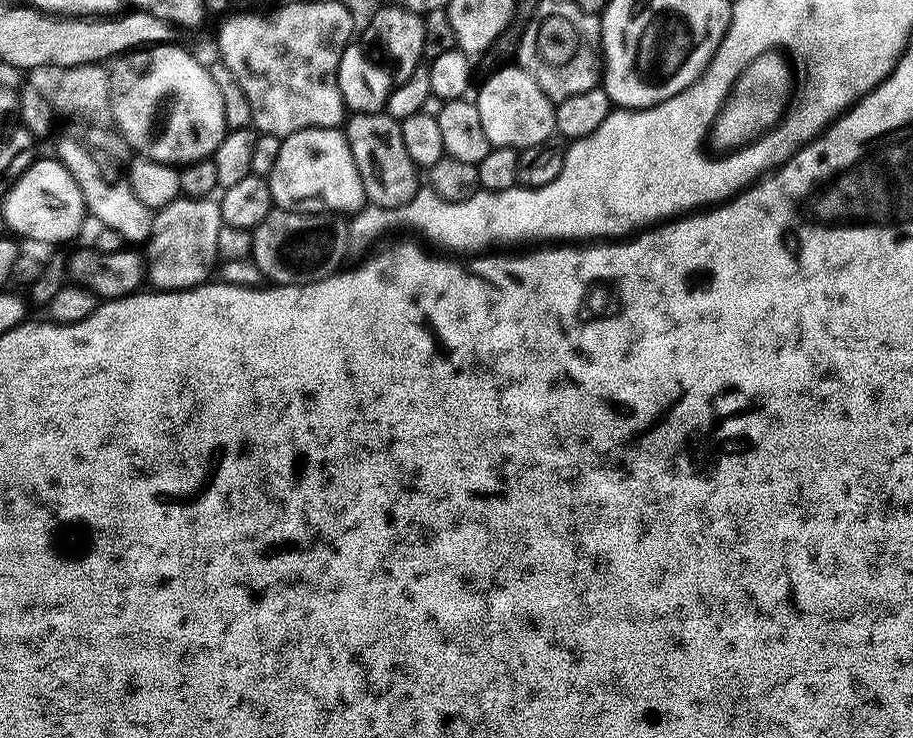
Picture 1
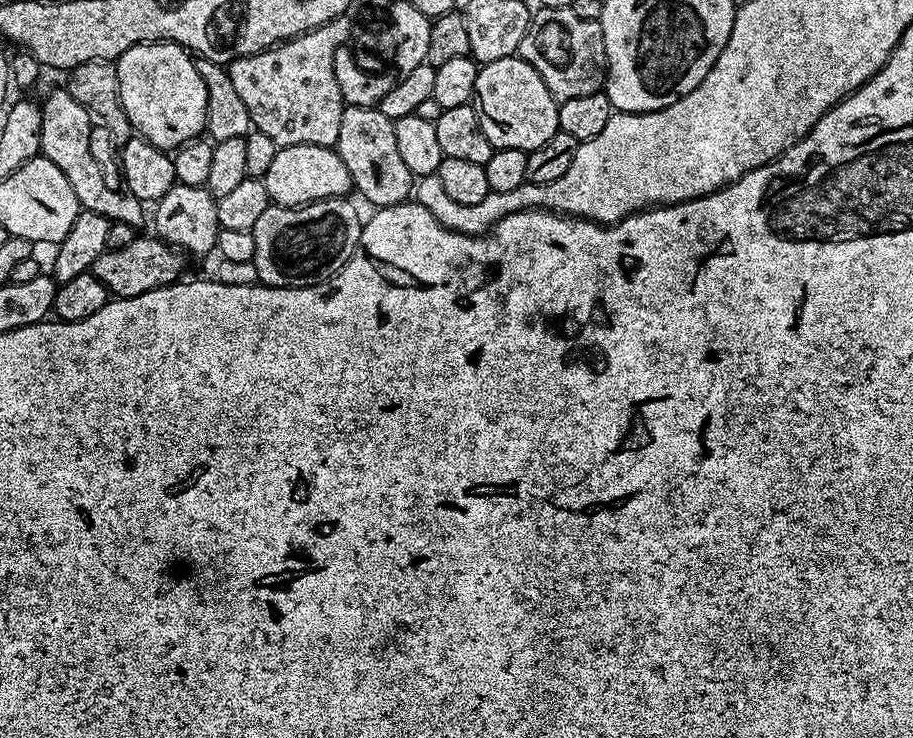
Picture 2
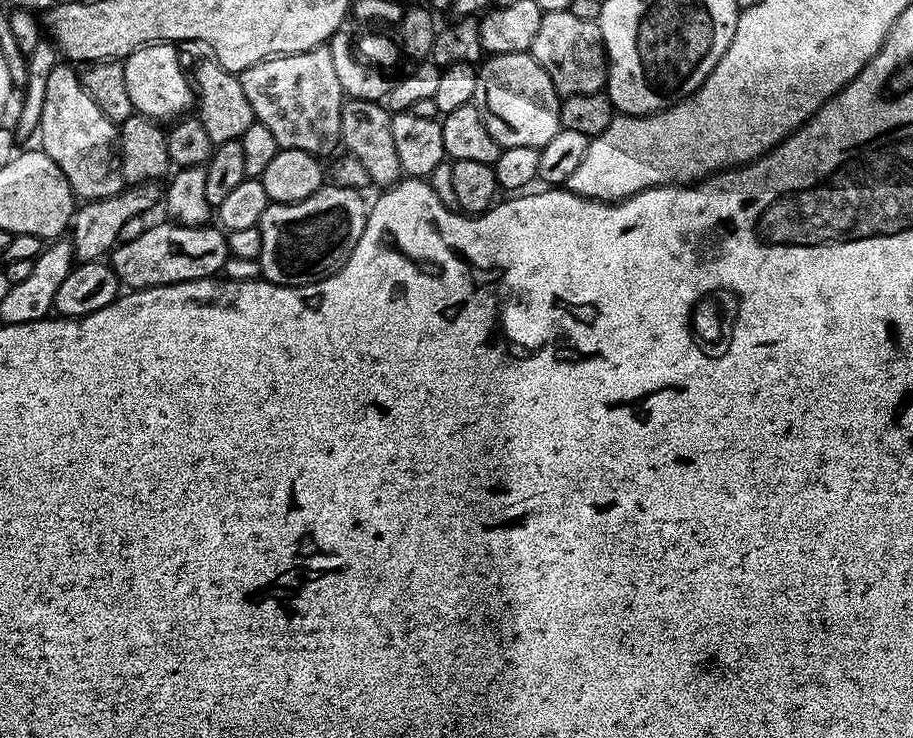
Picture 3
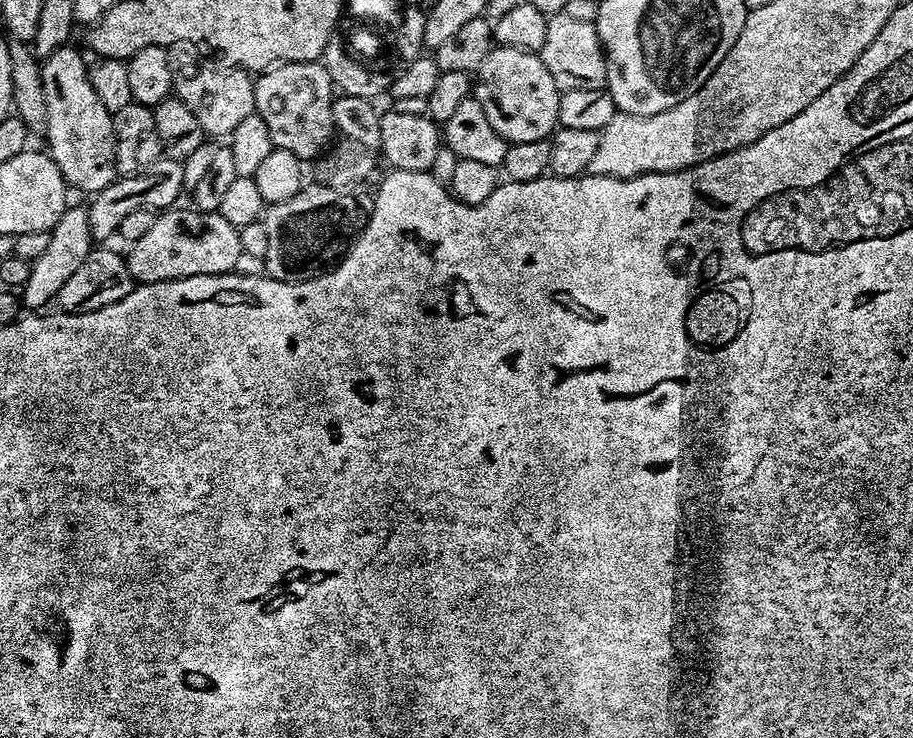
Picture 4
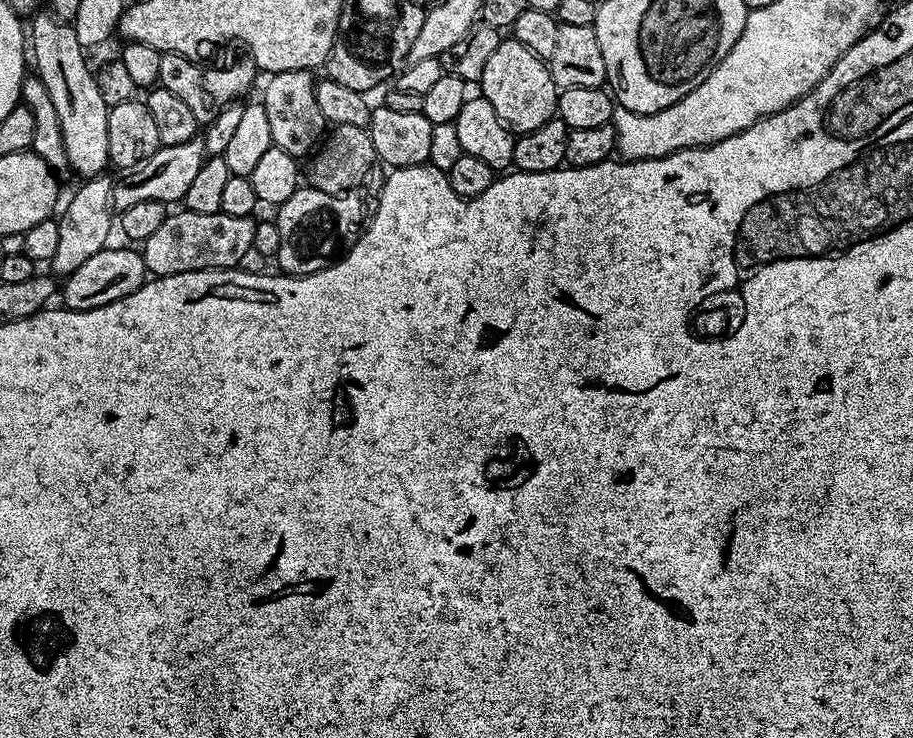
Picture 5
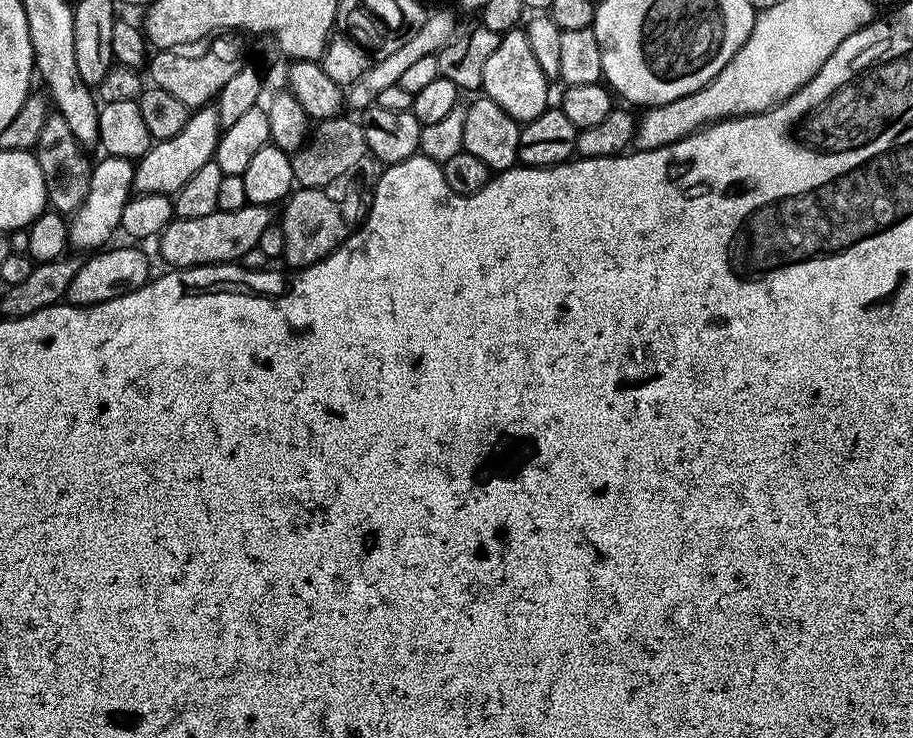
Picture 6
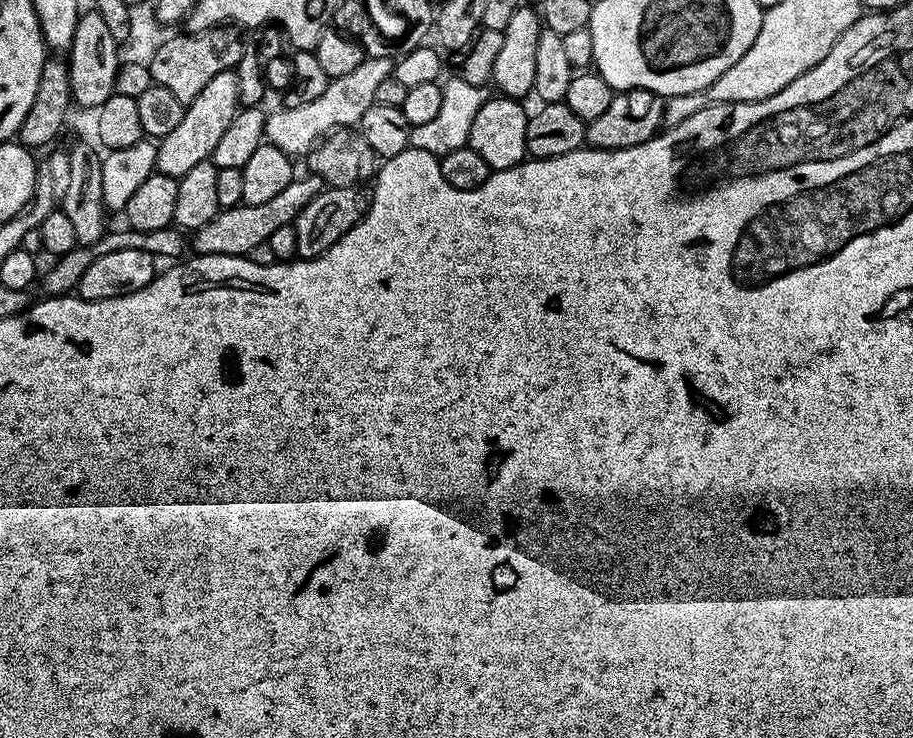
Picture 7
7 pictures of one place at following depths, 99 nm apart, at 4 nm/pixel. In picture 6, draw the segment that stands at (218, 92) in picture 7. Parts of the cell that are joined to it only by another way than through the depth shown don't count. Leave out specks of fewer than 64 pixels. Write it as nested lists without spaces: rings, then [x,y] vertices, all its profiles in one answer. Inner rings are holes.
[[[205,106],[195,109],[189,115],[186,126],[182,126],[182,131],[179,134],[174,134],[174,138],[155,141],[152,149],[135,163],[136,174],[132,188],[137,193],[166,192],[175,194],[178,190],[182,190],[182,186],[186,186],[186,181],[200,167],[206,166],[206,162],[214,159],[221,131],[219,114],[215,107]]]

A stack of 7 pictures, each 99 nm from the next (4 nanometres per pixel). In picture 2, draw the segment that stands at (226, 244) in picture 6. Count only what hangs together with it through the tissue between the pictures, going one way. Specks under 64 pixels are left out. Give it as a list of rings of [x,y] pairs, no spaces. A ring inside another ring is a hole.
[[[140,234],[134,242],[130,242],[130,246],[101,251],[90,271],[98,278],[98,282],[102,282],[102,286],[108,288],[113,297],[142,296],[147,291],[163,288],[165,284],[177,283],[183,277],[180,275],[184,272],[184,259],[185,253],[171,244],[152,234]]]

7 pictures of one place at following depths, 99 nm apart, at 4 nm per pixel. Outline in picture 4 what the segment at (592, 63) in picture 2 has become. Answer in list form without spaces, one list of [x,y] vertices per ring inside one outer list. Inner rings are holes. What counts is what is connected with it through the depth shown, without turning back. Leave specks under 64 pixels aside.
[[[565,12],[551,13],[546,26],[546,42],[538,55],[561,92],[598,90],[607,85],[608,58],[604,55],[595,24],[570,18],[570,14]]]

